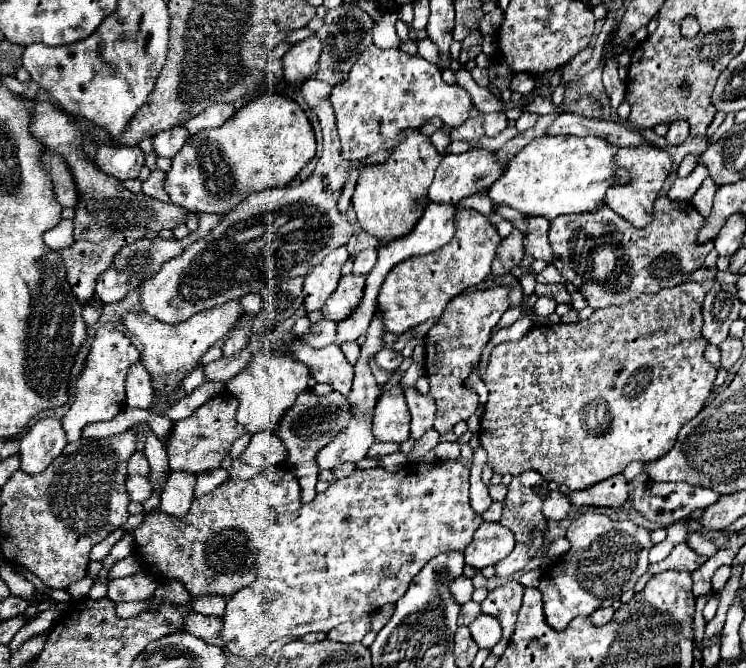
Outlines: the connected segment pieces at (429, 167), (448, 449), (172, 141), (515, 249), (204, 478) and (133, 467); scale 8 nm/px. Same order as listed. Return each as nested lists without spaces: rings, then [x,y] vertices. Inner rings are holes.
[[[420,129],[406,131],[406,139],[392,149],[384,163],[374,163],[360,171],[356,191],[352,195],[360,227],[378,239],[396,239],[406,235],[408,227],[412,227],[412,223],[422,215],[422,207],[416,205],[416,195],[420,195],[420,191],[426,195],[440,159],[442,155],[434,149],[430,137],[422,135]]]
[[[458,442],[438,443],[434,448],[434,452],[440,460],[455,460],[461,455],[461,447]]]
[[[184,125],[172,127],[172,131],[160,131],[154,137],[154,151],[162,157],[174,157],[182,145],[186,143],[186,139],[190,137],[188,129],[184,129]]]
[[[514,229],[506,239],[502,239],[500,247],[496,249],[492,273],[494,275],[510,273],[516,265],[520,265],[522,257],[524,257],[524,235],[518,229]]]
[[[224,467],[198,473],[198,477],[196,477],[196,487],[194,487],[194,495],[196,495],[196,497],[206,495],[208,491],[212,491],[214,487],[218,487],[218,485],[224,483],[226,479],[228,479],[228,469],[224,469]]]
[[[135,452],[130,457],[130,463],[128,463],[128,473],[130,475],[148,475],[150,473],[150,467],[148,467],[148,459],[142,452]]]

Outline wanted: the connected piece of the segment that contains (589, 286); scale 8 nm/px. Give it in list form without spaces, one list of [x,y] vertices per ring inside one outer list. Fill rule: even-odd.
[[[660,197],[654,201],[656,213],[654,221],[646,227],[634,227],[620,215],[616,215],[610,207],[602,205],[590,213],[576,215],[560,215],[550,223],[550,245],[554,251],[554,267],[560,275],[570,281],[586,299],[592,309],[602,309],[610,305],[624,305],[636,299],[640,293],[658,293],[664,287],[680,285],[696,267],[704,263],[704,257],[714,249],[714,241],[698,243],[698,231],[704,225],[704,217],[688,203],[688,201],[670,201],[668,197]]]

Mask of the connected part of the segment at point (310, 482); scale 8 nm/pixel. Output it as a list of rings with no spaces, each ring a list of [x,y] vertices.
[[[304,391],[296,397],[294,405],[284,413],[282,421],[278,423],[278,431],[276,435],[286,443],[288,447],[288,463],[292,467],[292,473],[296,475],[298,483],[300,483],[300,489],[302,489],[302,495],[300,495],[300,501],[302,505],[310,503],[314,497],[316,497],[316,491],[314,491],[314,485],[318,479],[314,479],[320,469],[316,467],[316,451],[328,443],[328,439],[340,431],[342,427],[348,425],[348,419],[352,417],[350,413],[350,403],[348,399],[344,399],[340,393],[332,391],[330,395],[324,395],[324,397],[318,397],[314,395],[312,391]]]

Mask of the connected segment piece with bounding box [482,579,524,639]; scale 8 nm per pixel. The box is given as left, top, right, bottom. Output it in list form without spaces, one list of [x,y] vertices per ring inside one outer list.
[[[510,579],[508,583],[488,591],[488,597],[482,601],[482,613],[498,617],[504,639],[510,639],[514,631],[518,609],[522,605],[522,591],[524,587],[516,579]]]

